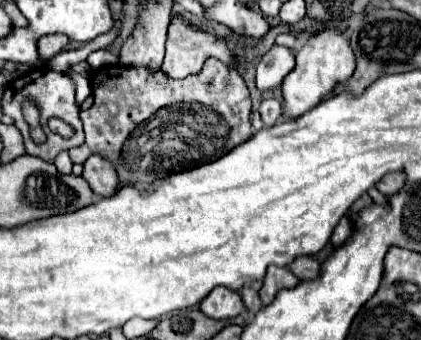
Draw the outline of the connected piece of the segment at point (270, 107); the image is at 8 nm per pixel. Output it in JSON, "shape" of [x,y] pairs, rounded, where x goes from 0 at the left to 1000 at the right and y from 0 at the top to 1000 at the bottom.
{"shape":[[[646,288],[641,294],[627,294],[618,306],[613,329],[622,341],[627,371],[651,371],[651,365],[660,365],[670,353],[670,312],[665,312],[660,294],[646,294]]]}

